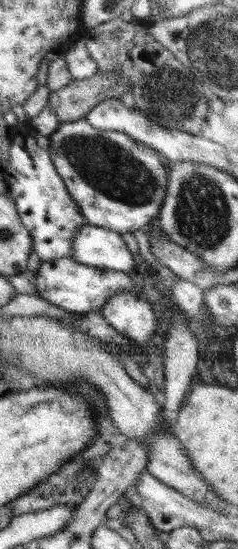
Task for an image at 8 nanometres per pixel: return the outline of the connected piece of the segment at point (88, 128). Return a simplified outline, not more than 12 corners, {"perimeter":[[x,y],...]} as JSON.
{"perimeter":[[85,118],[48,136],[87,224],[146,228],[166,159]]}

